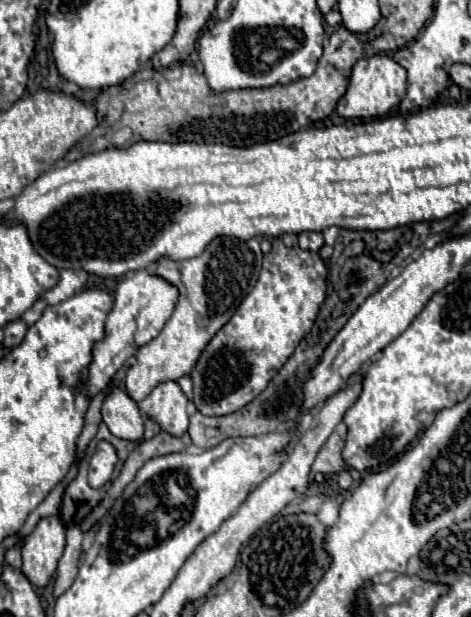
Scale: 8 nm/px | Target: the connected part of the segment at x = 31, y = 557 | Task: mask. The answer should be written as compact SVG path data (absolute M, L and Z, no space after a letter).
M45 517L37 523L33 533L27 537L23 545L23 573L27 579L37 585L45 587L53 573L57 571L59 557L67 545L65 539L67 527L63 525L61 517Z

